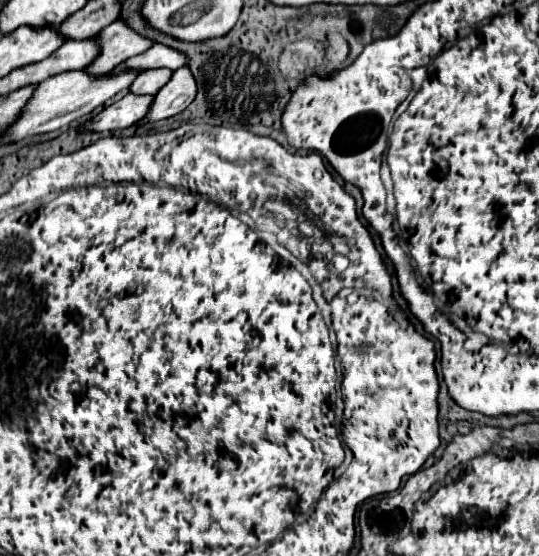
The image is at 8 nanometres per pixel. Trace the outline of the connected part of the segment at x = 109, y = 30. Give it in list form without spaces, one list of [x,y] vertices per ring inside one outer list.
[[[118,18],[110,26],[106,26],[100,34],[102,52],[100,56],[88,66],[94,74],[104,74],[114,70],[118,64],[126,62],[128,58],[146,52],[154,42],[150,38],[140,36],[134,32],[124,18]]]

